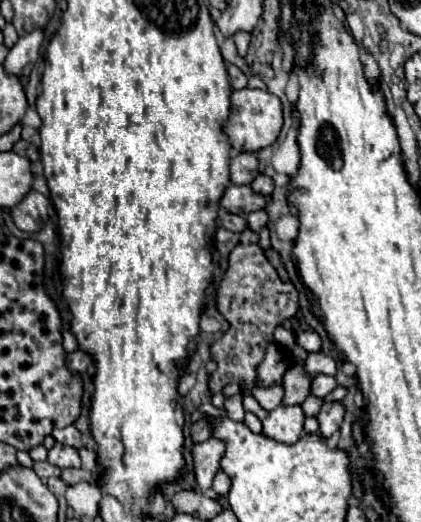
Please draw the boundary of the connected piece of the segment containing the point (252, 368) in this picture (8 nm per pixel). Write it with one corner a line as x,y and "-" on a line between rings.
238,244
230,252
226,274
218,286
216,310
228,320
230,328
210,346
216,370
210,374
208,388
216,394
226,384
238,384
240,392
246,396
258,388
258,366
272,344
274,328
280,326
282,320
292,318
298,310
298,290
292,282
282,282
278,278
258,244

